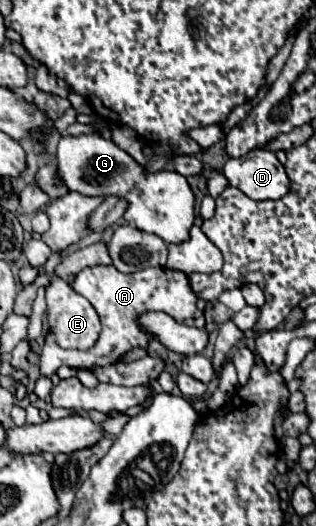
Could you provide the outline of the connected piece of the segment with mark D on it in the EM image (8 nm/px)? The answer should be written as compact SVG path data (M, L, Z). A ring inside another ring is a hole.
M254 149L238 159L228 159L222 171L228 183L250 199L282 199L290 191L290 179L272 151Z

